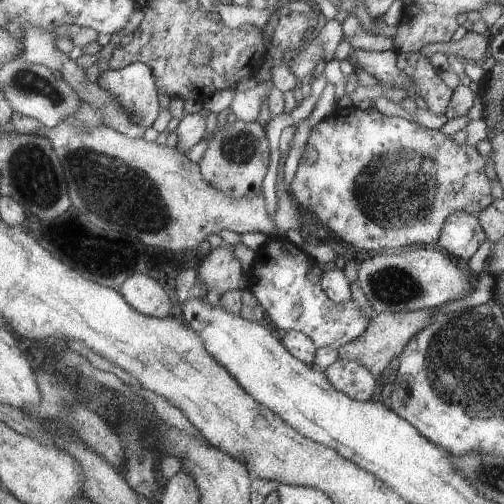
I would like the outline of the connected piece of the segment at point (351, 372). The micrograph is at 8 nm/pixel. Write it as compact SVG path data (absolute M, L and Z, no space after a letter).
M340 358L325 371L327 378L336 389L364 403L373 400L373 394L377 392L379 386L378 377L363 364Z

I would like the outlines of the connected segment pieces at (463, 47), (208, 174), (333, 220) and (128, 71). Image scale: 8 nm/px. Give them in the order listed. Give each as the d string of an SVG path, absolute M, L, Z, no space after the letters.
M470 32L467 36L461 38L461 40L435 44L431 48L431 52L441 52L445 55L452 55L461 58L470 58L477 63L483 62L483 60L489 55L490 50L490 34L477 34Z
M236 119L231 124L225 124L213 138L210 138L203 158L198 163L207 184L225 192L227 196L237 200L247 196L259 196L271 164L271 146L265 136L265 128L257 120L247 122Z
M352 107L337 108L329 118L325 118L321 124L315 126L315 130L312 130L305 145L307 146L307 152L299 160L294 179L290 184L291 197L297 205L317 216L319 225L325 224L327 228L331 229L331 232L338 236L339 240L349 243L355 248L365 250L371 255L394 253L396 249L407 248L407 245L438 246L443 225L453 212L465 211L478 216L494 203L493 196L491 196L491 180L485 174L489 159L483 156L476 147L466 142L457 144L457 142L451 140L449 135L443 134L441 130L431 130L413 120L407 120L407 118L399 116L385 116L375 107L364 110Z
M136 62L123 70L111 69L102 73L97 82L109 90L145 128L159 118L159 90L153 71L147 64Z

